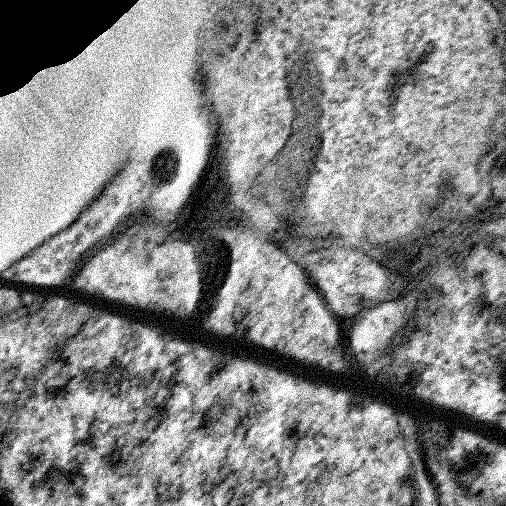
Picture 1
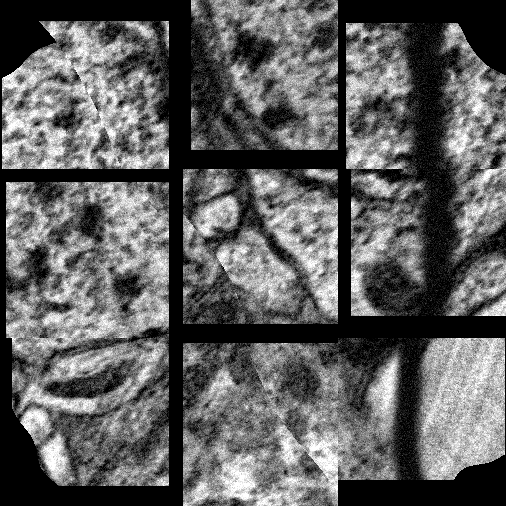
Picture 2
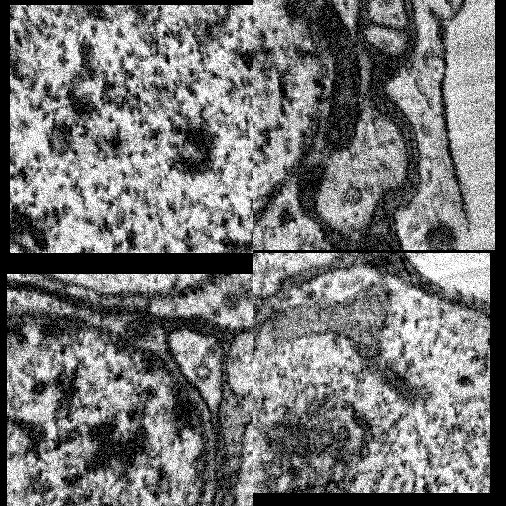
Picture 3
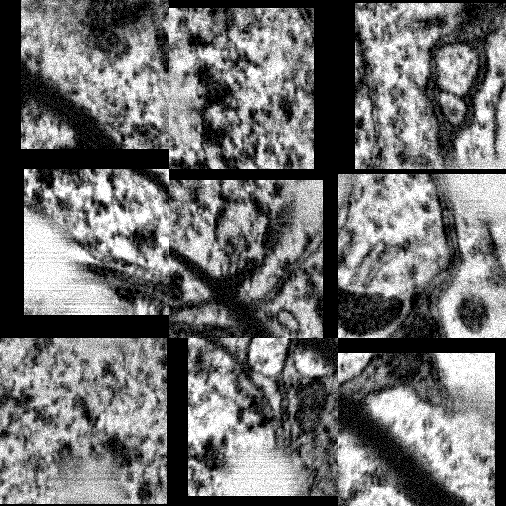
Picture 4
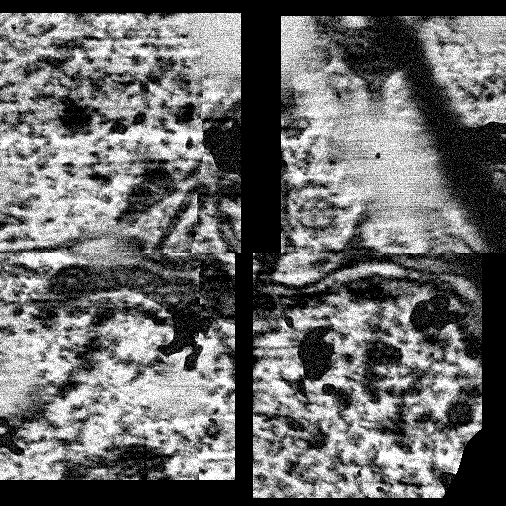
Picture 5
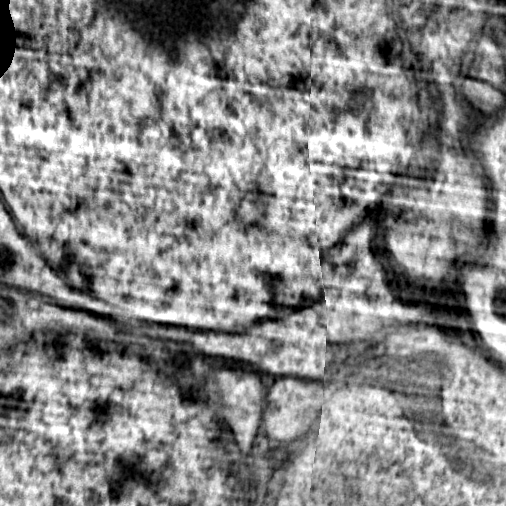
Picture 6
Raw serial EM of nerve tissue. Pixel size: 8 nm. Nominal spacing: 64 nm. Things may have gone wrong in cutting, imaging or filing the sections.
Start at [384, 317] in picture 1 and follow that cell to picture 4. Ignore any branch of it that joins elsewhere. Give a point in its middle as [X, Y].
[268, 346]

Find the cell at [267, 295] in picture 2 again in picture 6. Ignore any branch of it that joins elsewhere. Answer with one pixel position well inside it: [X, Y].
[293, 405]

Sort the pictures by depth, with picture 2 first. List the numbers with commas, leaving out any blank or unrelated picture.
2, 4, 1, 6, 3, 5

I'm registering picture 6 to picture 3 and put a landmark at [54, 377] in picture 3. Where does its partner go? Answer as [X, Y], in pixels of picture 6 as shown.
[89, 400]

